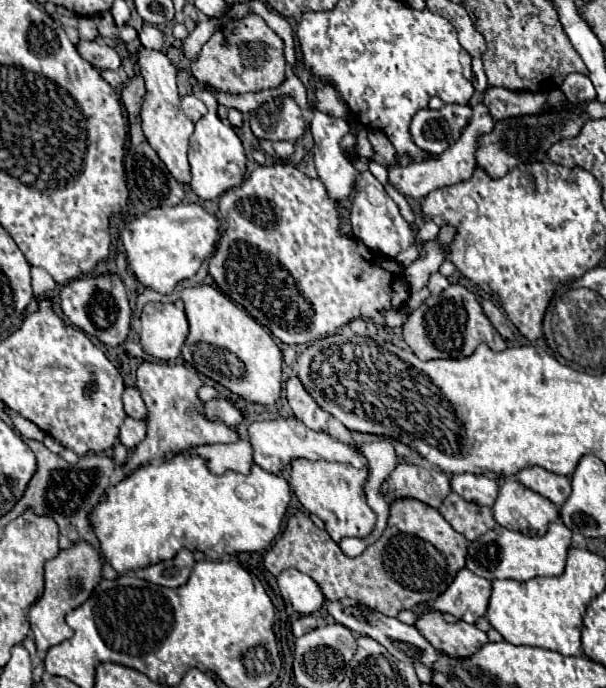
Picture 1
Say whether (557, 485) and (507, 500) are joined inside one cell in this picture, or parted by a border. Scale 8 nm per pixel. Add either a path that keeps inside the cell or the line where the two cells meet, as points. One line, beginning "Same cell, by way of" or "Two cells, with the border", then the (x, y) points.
Two cells, with the border (516, 476), (521, 484), (538, 492), (541, 496), (545, 496), (553, 504), (560, 507)

